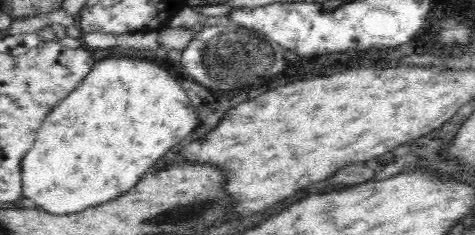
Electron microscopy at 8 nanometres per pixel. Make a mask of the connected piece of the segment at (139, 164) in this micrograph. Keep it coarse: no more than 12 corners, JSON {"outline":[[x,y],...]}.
{"outline":[[98,60],[20,161],[72,215],[132,191],[196,129],[148,60]]}

